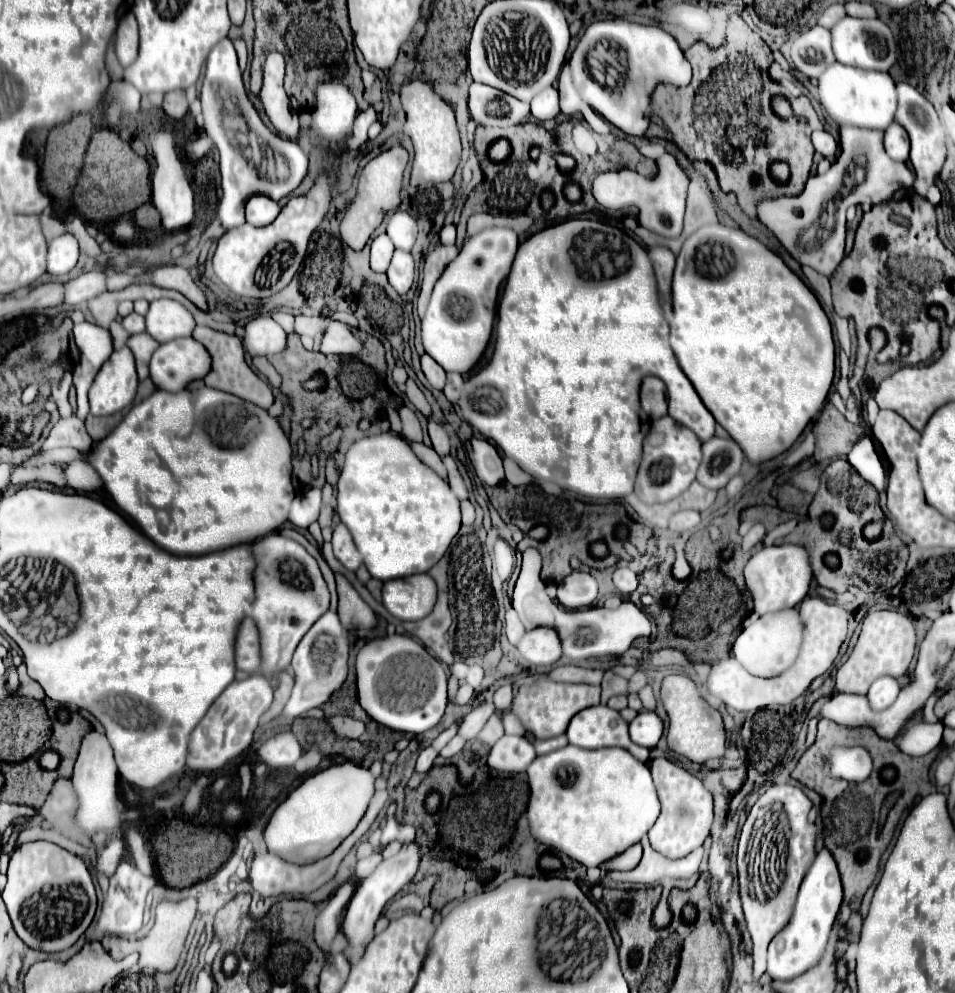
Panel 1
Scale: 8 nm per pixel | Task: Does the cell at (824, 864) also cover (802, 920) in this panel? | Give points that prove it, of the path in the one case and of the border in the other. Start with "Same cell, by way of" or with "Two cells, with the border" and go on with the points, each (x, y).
Same cell, by way of (816, 902)

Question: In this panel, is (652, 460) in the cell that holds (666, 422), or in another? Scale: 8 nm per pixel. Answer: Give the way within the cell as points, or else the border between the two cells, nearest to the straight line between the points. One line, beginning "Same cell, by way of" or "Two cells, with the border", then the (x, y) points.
Same cell, by way of (667, 443)

